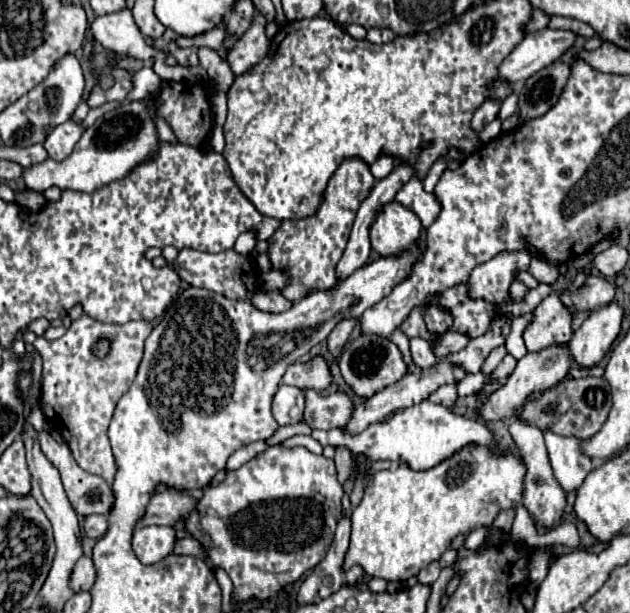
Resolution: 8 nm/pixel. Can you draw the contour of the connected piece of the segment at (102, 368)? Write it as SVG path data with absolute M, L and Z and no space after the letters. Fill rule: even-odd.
M84 314L82 318L72 322L72 326L66 330L62 338L58 340L36 338L34 342L36 350L44 360L40 408L48 424L62 434L78 466L84 468L86 472L102 476L108 484L112 484L114 480L116 464L106 430L112 420L116 402L136 378L136 370L142 360L144 340L152 332L152 328L154 326L146 320L126 322L118 326L98 322ZM102 336L114 340L114 346L106 358L96 358L92 354L92 344Z

